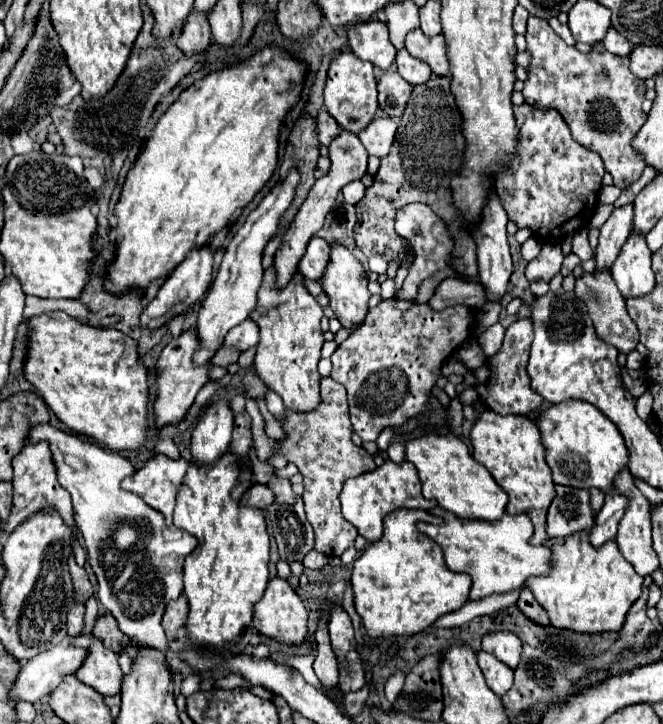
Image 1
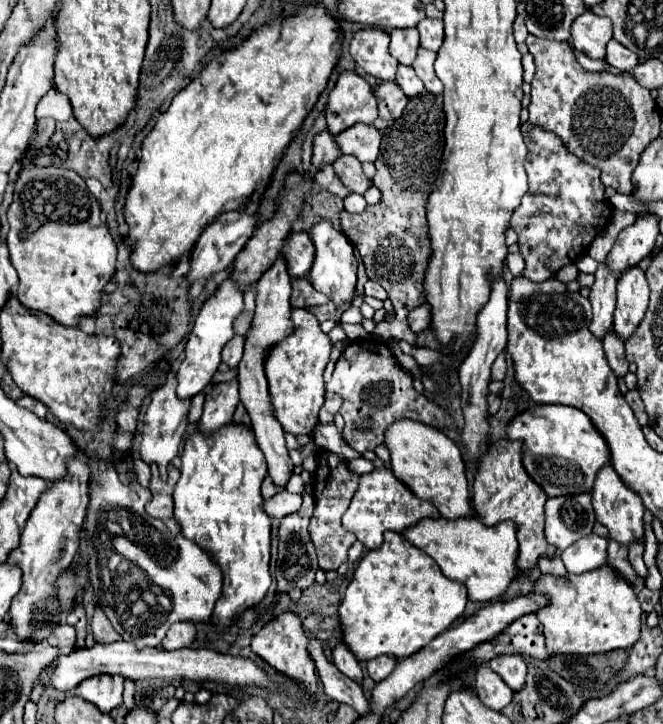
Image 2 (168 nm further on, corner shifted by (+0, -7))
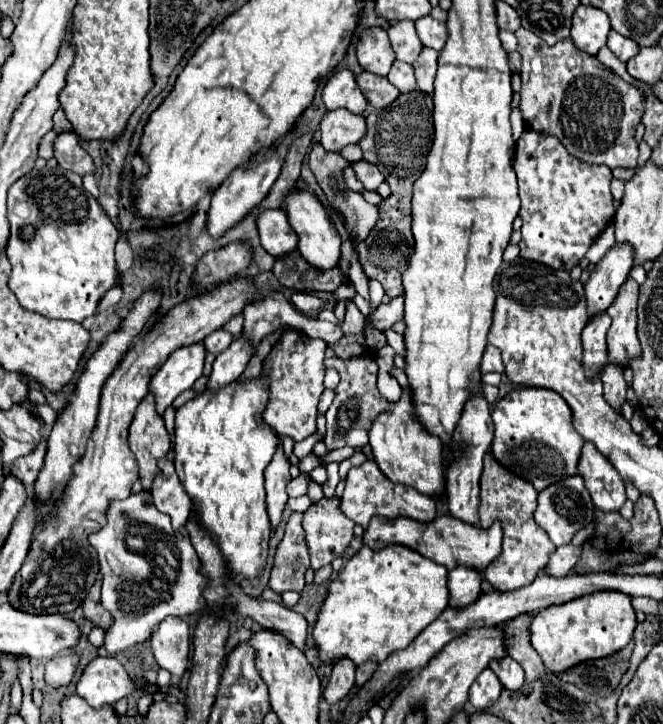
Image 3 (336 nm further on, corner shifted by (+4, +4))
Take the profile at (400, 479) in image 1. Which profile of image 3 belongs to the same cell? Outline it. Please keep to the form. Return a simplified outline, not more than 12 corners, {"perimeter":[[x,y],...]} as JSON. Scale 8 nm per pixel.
{"perimeter":[[374,460],[350,468],[340,508],[368,528],[376,514],[436,518],[430,496],[388,482]]}

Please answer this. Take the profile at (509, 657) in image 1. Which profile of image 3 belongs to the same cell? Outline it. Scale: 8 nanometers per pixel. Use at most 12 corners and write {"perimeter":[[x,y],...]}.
{"perimeter":[[510,656],[490,668],[506,690],[522,688],[524,670]]}

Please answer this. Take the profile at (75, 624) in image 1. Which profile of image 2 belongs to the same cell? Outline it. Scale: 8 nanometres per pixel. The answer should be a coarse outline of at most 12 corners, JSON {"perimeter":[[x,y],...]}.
{"perimeter":[[60,625],[48,643],[60,647],[60,653],[74,651],[76,629]]}

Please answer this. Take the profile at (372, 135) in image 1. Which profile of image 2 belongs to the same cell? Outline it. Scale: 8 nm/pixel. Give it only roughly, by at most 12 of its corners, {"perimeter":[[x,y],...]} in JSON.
{"perimeter":[[354,125],[334,137],[342,153],[374,163],[382,133]]}

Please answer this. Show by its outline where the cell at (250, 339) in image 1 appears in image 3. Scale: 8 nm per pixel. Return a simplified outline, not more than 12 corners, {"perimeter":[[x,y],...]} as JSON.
{"perimeter":[[226,330],[204,338],[204,348],[218,356],[234,340]]}

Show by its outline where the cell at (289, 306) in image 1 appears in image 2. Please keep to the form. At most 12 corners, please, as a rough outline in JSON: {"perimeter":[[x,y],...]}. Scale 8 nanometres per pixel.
{"perimeter":[[308,309],[266,353],[282,429],[310,435],[332,345]]}

